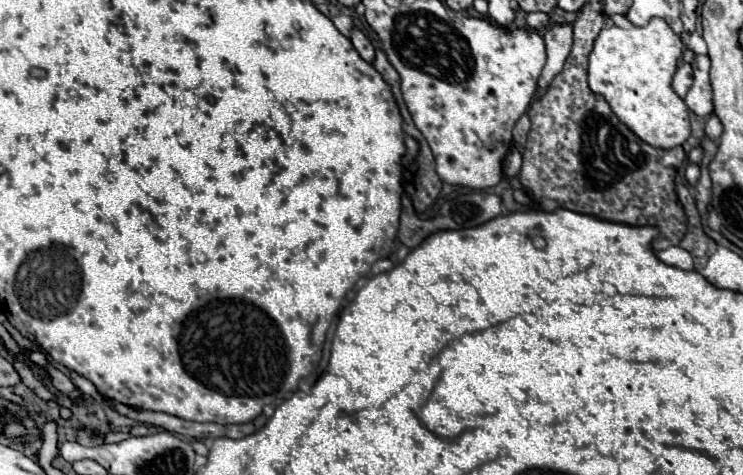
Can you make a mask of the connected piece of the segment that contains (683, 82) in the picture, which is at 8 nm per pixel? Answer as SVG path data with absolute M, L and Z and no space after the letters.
M681 63L673 77L673 89L679 97L683 97L691 85L693 85L693 69L689 63Z

